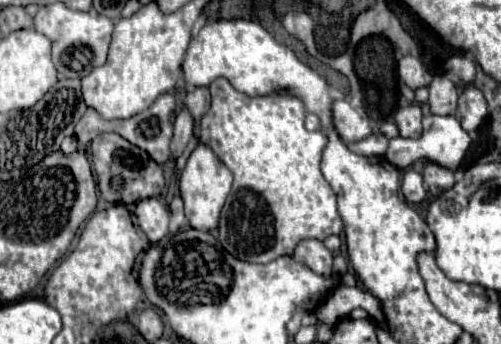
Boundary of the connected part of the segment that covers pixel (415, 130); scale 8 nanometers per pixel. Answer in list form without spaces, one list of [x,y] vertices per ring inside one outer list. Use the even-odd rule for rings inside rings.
[[[406,104],[396,112],[394,122],[398,124],[402,138],[420,138],[420,134],[422,134],[422,108],[418,104]]]

